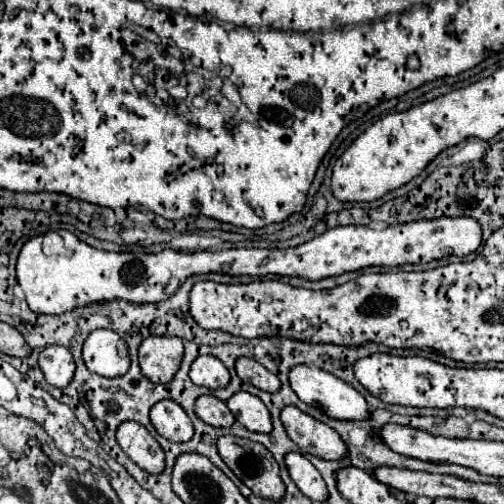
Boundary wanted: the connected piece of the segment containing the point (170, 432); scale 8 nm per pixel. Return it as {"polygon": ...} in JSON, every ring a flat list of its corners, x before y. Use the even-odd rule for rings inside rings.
{"polygon":[[172,399,158,401,150,409,150,421,152,421,154,429,168,441,188,441,194,435,190,417]]}

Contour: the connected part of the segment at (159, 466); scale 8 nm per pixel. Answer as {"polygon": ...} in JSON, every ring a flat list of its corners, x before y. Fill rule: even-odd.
{"polygon":[[136,421,120,423,116,439,124,449,124,453,144,471,156,475,164,469,164,451,140,423]]}

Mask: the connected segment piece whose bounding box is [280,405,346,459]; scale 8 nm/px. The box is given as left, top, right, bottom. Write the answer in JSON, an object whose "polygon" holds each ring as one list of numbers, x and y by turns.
{"polygon":[[288,405,280,413,282,425,288,437,308,453,322,459,340,459,346,453,346,445,340,435,324,425,322,421,310,417,294,405]]}

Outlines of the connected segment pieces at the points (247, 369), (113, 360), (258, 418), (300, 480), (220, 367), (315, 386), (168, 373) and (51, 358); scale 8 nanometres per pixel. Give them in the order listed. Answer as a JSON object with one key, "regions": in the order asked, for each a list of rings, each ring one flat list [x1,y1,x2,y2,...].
{"regions":[[[250,357,236,359,236,373,244,383,250,383,262,391,274,393,280,389,280,379,274,373,270,373,264,365,260,365,258,361]],[[96,329,82,347,82,359,92,373,104,377,120,377,130,367,128,345,110,329]],[[240,391,240,393,234,393,226,401,226,405,232,411,232,415,236,417,236,421,240,421,246,429,258,431,258,433,270,433,272,431,270,413,268,413,266,405,256,395]],[[286,453,284,457,288,473,298,489,312,501,324,501,328,497,324,479,320,477,318,469,302,455,302,453]],[[200,355,190,367,190,379,196,385,208,387,208,389,220,389,230,383,230,373,224,367,224,363,218,361,216,357]],[[296,365,288,373,288,381,290,381,292,391,306,405,314,405,314,407,322,409,332,419,366,419,368,417,368,405,366,405,364,397,354,387,350,387,348,383,344,383,342,379,334,377,328,371,322,371,322,369,310,367,310,365]],[[150,335,142,341,138,351,142,375,154,383,168,383,180,367,182,355,184,345,180,337]],[[62,345,46,347,38,357,38,365,40,365,46,381,54,387,64,387,72,381,74,361,72,361,70,351]]]}

